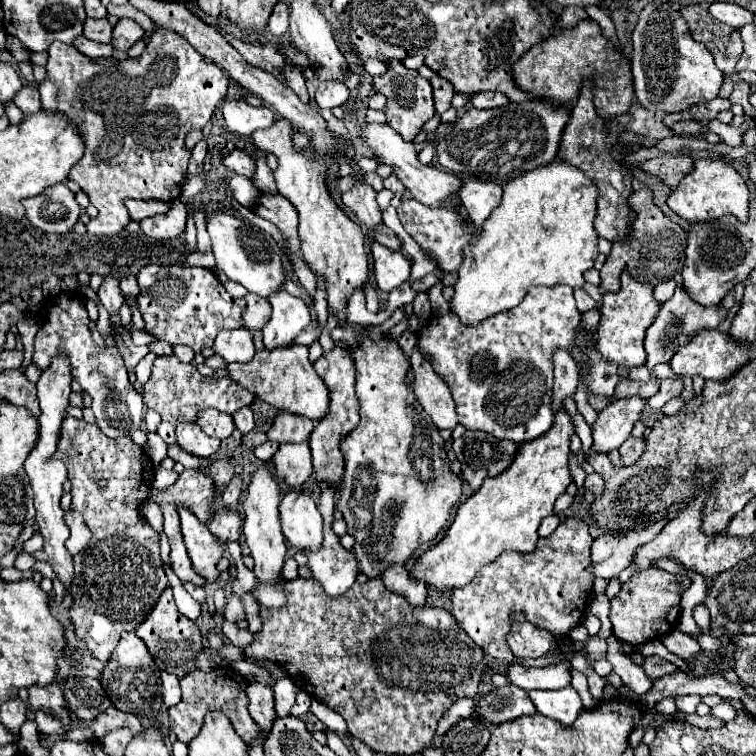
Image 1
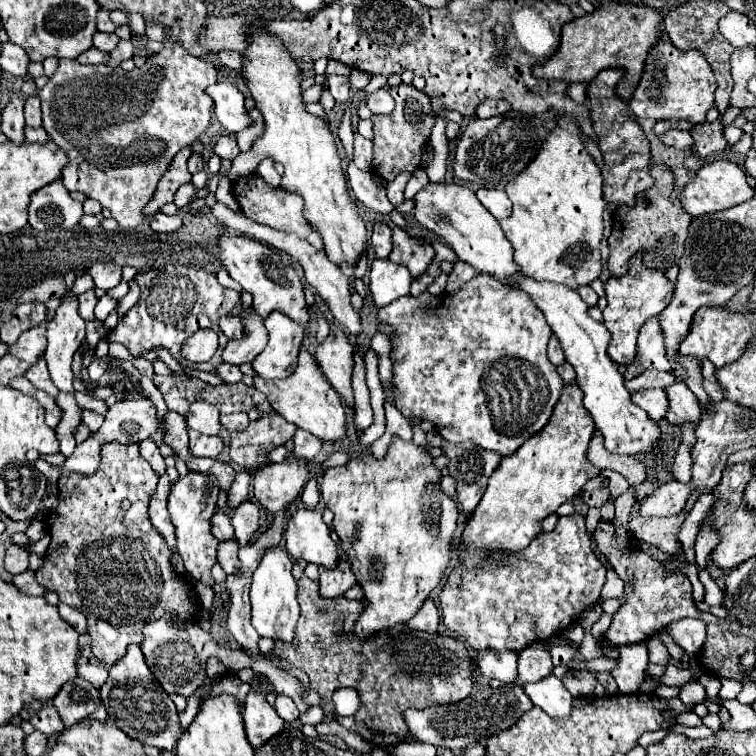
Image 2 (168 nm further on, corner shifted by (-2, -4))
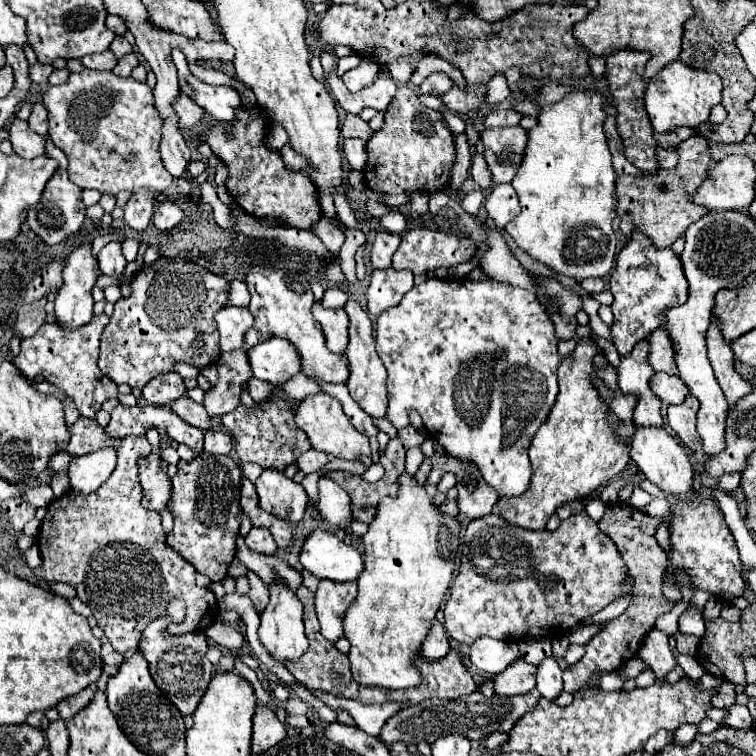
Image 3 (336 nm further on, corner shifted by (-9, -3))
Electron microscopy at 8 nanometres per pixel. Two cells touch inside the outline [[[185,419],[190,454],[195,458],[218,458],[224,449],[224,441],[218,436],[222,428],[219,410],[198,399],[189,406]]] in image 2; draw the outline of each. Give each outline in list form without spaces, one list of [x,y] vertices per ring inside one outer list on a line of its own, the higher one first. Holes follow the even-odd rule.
[[[204,399],[191,403],[185,419],[188,430],[193,429],[199,434],[215,436],[222,428],[219,410],[210,403],[204,402]]]
[[[188,430],[188,451],[195,458],[218,458],[224,447],[224,441],[218,435],[199,434]]]

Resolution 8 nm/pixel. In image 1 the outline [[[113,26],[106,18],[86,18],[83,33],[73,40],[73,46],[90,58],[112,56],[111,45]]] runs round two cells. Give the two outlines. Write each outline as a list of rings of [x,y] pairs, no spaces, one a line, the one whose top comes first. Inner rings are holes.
[[[86,18],[83,26],[85,38],[98,43],[111,44],[113,26],[106,18]]]
[[[79,35],[73,40],[73,46],[79,50],[81,54],[90,58],[101,58],[112,56],[113,46],[111,44],[98,43],[92,39],[85,38],[85,35]]]

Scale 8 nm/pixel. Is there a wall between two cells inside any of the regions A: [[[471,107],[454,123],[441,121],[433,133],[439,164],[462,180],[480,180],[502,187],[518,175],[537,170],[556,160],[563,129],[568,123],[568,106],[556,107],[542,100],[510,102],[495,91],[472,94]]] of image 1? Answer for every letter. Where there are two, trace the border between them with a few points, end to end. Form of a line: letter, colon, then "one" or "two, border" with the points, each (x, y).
A: two, border (510, 102), (493, 108), (471, 106)

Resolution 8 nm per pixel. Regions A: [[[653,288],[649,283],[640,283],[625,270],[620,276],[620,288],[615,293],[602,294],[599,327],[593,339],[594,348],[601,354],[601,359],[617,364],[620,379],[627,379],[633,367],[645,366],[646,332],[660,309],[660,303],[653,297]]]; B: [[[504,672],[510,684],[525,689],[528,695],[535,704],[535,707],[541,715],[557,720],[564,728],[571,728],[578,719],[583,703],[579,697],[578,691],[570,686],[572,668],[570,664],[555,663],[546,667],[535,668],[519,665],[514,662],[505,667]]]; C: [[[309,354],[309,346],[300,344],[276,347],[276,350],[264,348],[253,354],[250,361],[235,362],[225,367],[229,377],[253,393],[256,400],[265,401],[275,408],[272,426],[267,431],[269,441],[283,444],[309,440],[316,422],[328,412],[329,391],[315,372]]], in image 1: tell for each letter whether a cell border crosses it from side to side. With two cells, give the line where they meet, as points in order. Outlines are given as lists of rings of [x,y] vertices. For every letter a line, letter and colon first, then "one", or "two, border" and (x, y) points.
A: one
B: two, border (569, 686), (548, 689), (527, 691)
C: two, border (275, 410), (286, 409), (311, 418), (315, 422)

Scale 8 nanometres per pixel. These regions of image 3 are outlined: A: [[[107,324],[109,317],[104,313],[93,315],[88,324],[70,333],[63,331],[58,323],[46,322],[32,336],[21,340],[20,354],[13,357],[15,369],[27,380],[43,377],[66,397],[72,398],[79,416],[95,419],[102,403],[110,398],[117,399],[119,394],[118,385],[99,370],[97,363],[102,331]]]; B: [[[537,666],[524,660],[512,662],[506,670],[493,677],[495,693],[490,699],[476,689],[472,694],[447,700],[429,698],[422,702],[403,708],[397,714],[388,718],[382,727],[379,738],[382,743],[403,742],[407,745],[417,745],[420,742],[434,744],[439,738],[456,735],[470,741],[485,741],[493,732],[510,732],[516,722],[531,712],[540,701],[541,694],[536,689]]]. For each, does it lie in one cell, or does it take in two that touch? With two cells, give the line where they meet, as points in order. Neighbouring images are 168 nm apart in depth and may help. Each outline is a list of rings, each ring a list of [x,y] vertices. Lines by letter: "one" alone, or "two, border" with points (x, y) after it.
A: one
B: two, border (534, 688), (514, 695), (494, 693)

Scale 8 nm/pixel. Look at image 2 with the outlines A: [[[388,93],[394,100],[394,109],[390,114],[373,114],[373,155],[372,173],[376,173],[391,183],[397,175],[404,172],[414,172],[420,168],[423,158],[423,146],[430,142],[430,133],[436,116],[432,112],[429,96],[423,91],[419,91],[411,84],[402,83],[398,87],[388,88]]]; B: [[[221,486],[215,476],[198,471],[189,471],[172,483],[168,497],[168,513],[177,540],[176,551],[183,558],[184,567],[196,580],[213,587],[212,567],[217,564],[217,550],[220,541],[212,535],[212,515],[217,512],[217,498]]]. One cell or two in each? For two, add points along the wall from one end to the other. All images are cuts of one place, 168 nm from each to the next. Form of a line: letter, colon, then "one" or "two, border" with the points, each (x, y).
A: one
B: one

